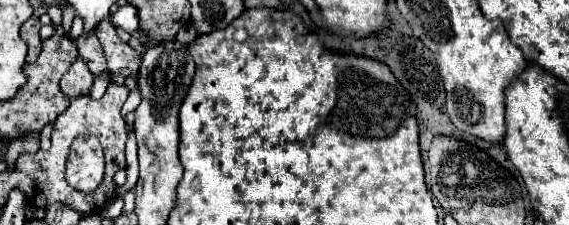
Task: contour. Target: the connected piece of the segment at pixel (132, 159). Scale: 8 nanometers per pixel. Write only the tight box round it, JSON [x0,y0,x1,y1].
[116,112,139,195]

